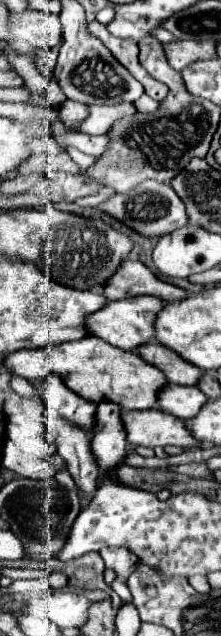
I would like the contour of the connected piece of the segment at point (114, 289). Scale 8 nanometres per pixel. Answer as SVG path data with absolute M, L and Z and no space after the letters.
M134 260L122 262L122 266L118 268L118 274L110 278L110 286L106 286L104 290L104 296L108 298L108 302L122 300L128 296L142 296L142 294L162 298L164 302L186 298L184 288L178 288L170 282L160 280L142 262L134 262Z

